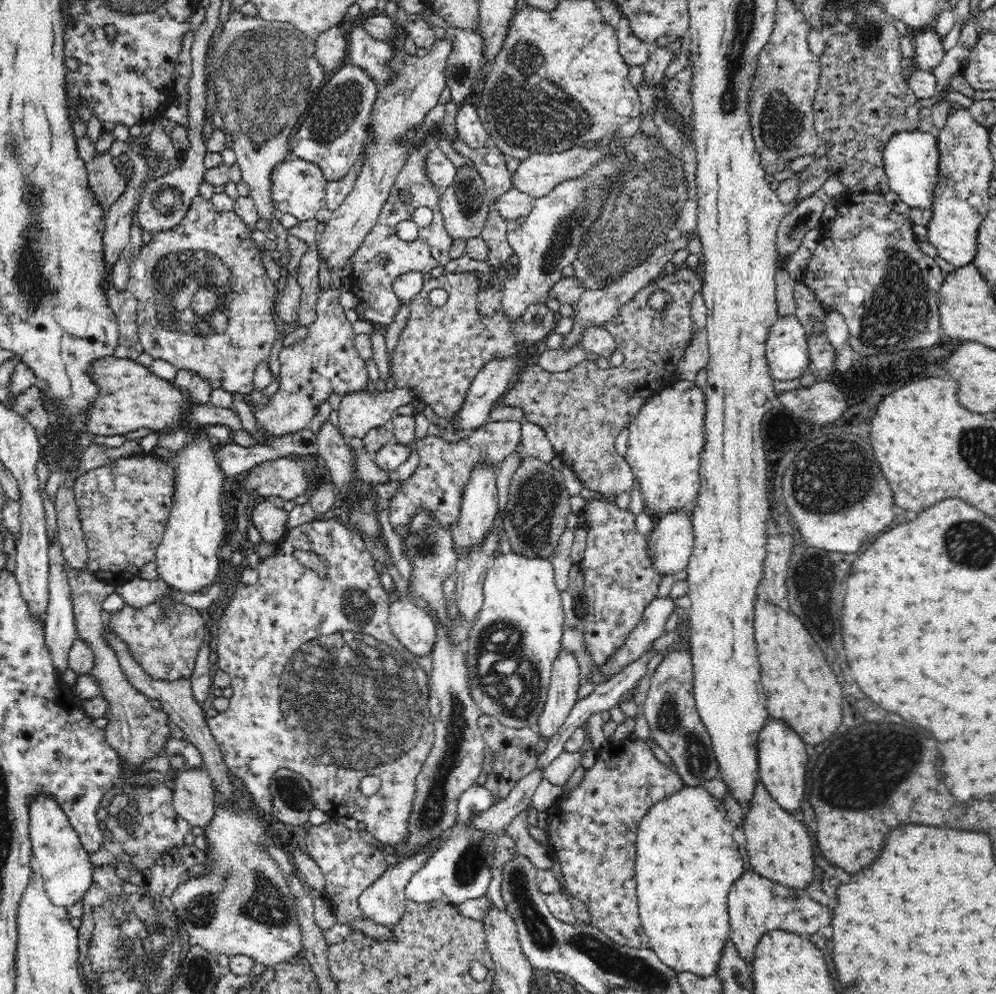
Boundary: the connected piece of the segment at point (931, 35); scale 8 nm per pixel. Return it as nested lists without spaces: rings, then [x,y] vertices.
[[[932,26],[920,31],[911,31],[911,36],[914,40],[915,67],[929,73],[932,72],[942,62],[945,53],[941,37]]]

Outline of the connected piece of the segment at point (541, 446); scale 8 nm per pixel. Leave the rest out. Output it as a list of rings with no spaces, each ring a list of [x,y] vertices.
[[[528,421],[521,424],[521,439],[517,451],[521,458],[530,455],[532,458],[540,458],[544,462],[550,462],[556,457],[556,451],[548,440],[545,430]]]

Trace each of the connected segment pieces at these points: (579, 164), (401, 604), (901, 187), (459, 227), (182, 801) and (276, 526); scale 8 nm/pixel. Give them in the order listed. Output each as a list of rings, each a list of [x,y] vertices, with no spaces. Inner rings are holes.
[[[612,141],[593,148],[586,148],[580,145],[559,153],[533,154],[521,161],[515,173],[509,176],[509,182],[512,188],[520,190],[521,193],[529,194],[534,199],[540,198],[547,195],[560,182],[580,178],[582,174],[586,174],[586,170],[592,168],[598,160],[610,156],[610,148],[612,148]]]
[[[394,597],[389,606],[389,625],[400,644],[417,658],[431,654],[437,632],[435,622],[410,598]]]
[[[900,131],[885,143],[883,160],[888,190],[896,192],[909,208],[931,210],[931,191],[937,179],[937,135],[935,131]]]
[[[460,165],[456,170],[456,178],[453,179],[450,186],[445,187],[441,193],[439,202],[443,219],[448,234],[453,240],[470,240],[470,238],[480,237],[486,218],[490,216],[490,201],[486,192],[485,182],[477,171],[471,165]]]
[[[200,766],[200,770],[182,770],[174,778],[175,810],[179,816],[190,823],[192,827],[206,827],[214,818],[217,793],[213,787],[212,777],[209,771]]]
[[[259,499],[248,510],[250,524],[256,526],[266,544],[280,540],[284,534],[288,513],[274,505],[272,499]]]

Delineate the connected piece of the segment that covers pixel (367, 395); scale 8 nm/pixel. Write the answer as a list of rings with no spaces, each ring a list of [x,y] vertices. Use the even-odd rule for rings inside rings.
[[[408,388],[348,394],[341,399],[338,408],[337,429],[344,438],[363,439],[366,433],[377,427],[388,426],[397,410],[410,404],[415,398]]]

